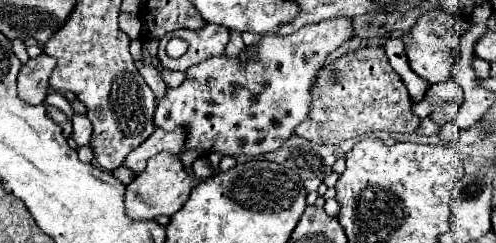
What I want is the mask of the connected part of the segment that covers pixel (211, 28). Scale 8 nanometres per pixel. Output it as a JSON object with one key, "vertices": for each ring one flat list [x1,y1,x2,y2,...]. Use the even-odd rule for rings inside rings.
{"vertices":[[205,24,199,30,185,30,183,28,183,30,167,32,159,40,159,60,169,70,185,72,187,68,191,68,191,66,195,66,195,64,199,64,211,56,221,56,227,42,229,42,229,30,225,26,217,26,217,24],[173,36,183,38,189,44,187,52,177,60,173,60,165,54,165,46]]}

